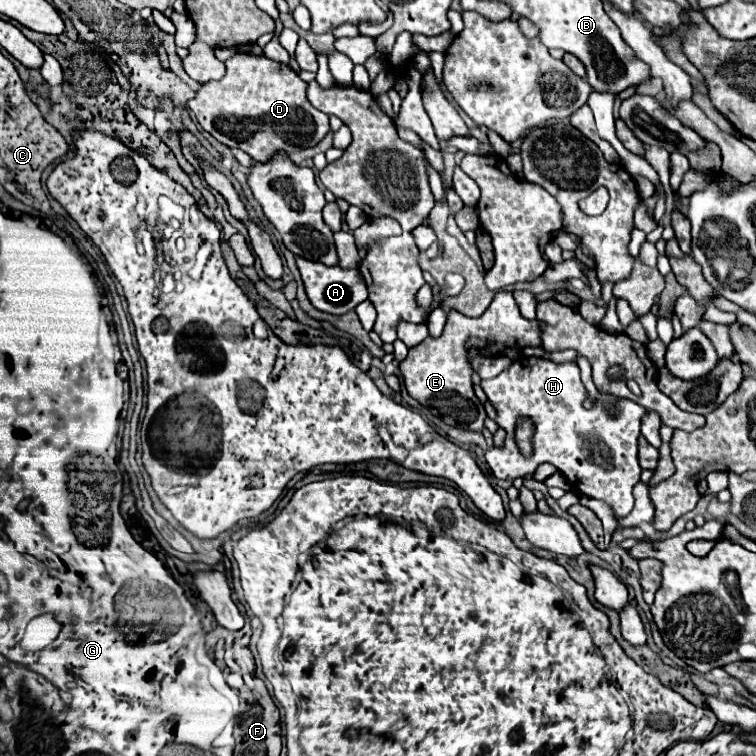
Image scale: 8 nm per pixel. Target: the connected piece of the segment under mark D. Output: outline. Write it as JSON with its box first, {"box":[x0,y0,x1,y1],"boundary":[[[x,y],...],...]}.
{"box":[188,53,330,161],"boundary":[[[236,53],[226,61],[226,75],[220,81],[210,81],[202,85],[194,99],[188,101],[190,111],[196,115],[202,129],[206,129],[214,139],[228,147],[236,147],[246,151],[254,161],[268,161],[274,151],[294,153],[306,147],[314,147],[322,141],[322,137],[330,131],[328,115],[310,105],[306,97],[308,83],[298,77],[288,65],[276,63],[264,55],[254,57],[248,53]]]}

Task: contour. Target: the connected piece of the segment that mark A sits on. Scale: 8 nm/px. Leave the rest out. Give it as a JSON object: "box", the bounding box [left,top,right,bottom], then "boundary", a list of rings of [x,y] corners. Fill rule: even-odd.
{"box":[296,257,368,315],"boundary":[[[296,257],[296,265],[302,273],[302,281],[308,293],[308,299],[312,301],[312,305],[324,313],[332,313],[332,315],[344,315],[348,311],[352,311],[358,303],[366,301],[368,293],[366,293],[366,283],[360,275],[358,269],[342,269],[338,265],[328,267],[324,263],[318,261],[308,261],[304,257]]]}

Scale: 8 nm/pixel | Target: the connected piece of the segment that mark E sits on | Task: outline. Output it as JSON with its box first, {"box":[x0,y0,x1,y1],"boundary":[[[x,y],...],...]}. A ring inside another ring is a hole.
{"box":[400,291,542,431],"boundary":[[[498,291],[490,307],[480,317],[466,317],[456,309],[448,311],[448,321],[440,337],[426,337],[422,343],[412,347],[408,351],[408,357],[400,363],[400,373],[404,377],[406,389],[410,397],[414,397],[420,405],[438,409],[440,417],[458,427],[458,429],[470,429],[470,431],[482,431],[486,421],[484,403],[474,395],[472,389],[472,365],[468,359],[466,341],[472,337],[482,339],[486,345],[482,347],[482,353],[486,357],[504,353],[506,347],[538,347],[542,345],[542,321],[538,319],[526,319],[522,317],[516,299],[510,291]]]}

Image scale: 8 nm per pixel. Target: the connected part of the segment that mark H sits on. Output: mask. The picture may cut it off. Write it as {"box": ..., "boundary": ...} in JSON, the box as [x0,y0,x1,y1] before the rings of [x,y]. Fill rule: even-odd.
{"box":[482,357,648,519],"boundary":[[[544,357],[516,359],[508,371],[482,381],[482,389],[498,411],[496,423],[508,433],[504,449],[486,451],[486,463],[494,477],[514,481],[518,477],[532,475],[540,463],[552,463],[574,489],[610,505],[616,519],[622,519],[632,511],[632,487],[640,481],[642,473],[636,445],[642,417],[648,413],[644,407],[634,401],[620,399],[618,409],[624,413],[618,417],[610,417],[600,403],[586,407],[584,403],[588,403],[588,393],[580,381],[578,365],[554,363]],[[520,415],[532,417],[536,423],[532,439],[534,455],[530,459],[526,459],[514,443],[514,425]]]}

